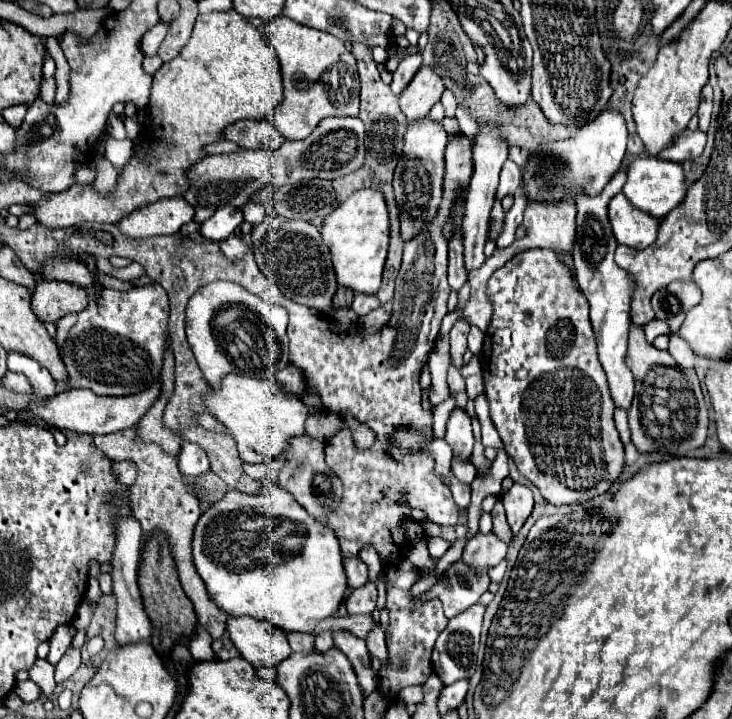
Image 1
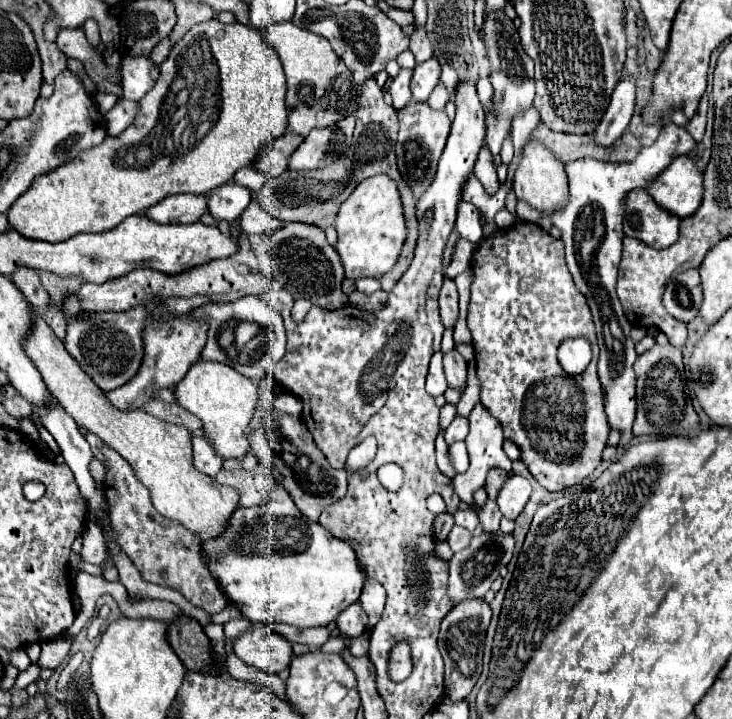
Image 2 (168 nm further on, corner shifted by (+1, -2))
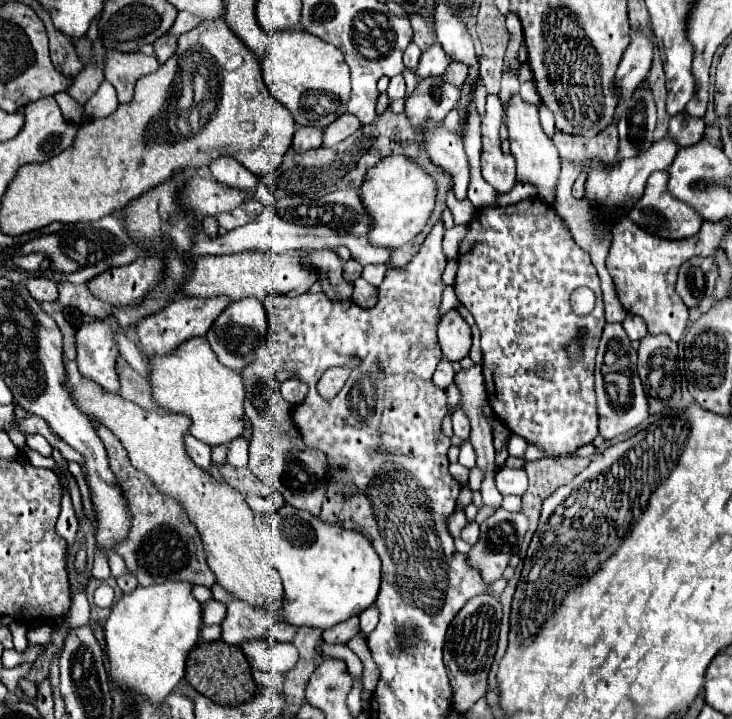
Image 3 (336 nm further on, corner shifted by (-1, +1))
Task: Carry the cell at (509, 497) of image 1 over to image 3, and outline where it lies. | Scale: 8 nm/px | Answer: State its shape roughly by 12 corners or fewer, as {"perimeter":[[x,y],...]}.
{"perimeter":[[501,467],[495,475],[503,495],[527,491],[525,469]]}

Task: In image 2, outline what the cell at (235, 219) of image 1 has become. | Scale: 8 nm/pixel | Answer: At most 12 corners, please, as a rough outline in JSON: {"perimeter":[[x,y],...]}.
{"perimeter":[[235,182],[211,192],[209,214],[235,222],[251,196]]}

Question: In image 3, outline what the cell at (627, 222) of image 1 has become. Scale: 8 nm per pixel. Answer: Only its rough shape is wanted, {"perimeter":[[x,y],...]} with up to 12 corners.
{"perimeter":[[667,173],[649,177],[629,217],[647,233],[687,239],[703,217],[671,197]]}

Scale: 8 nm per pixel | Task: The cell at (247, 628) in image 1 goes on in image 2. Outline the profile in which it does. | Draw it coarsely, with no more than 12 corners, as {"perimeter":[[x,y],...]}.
{"perimeter":[[267,626],[233,642],[249,666],[279,674],[293,658],[291,644]]}

